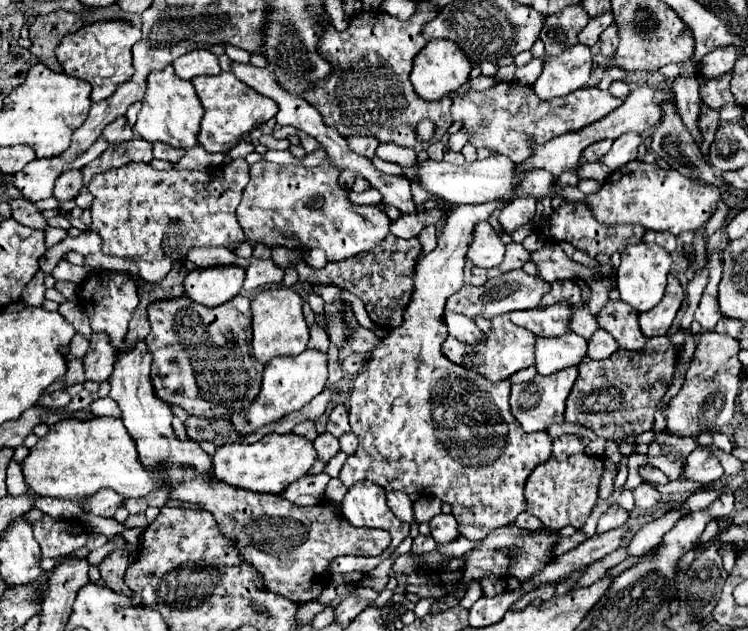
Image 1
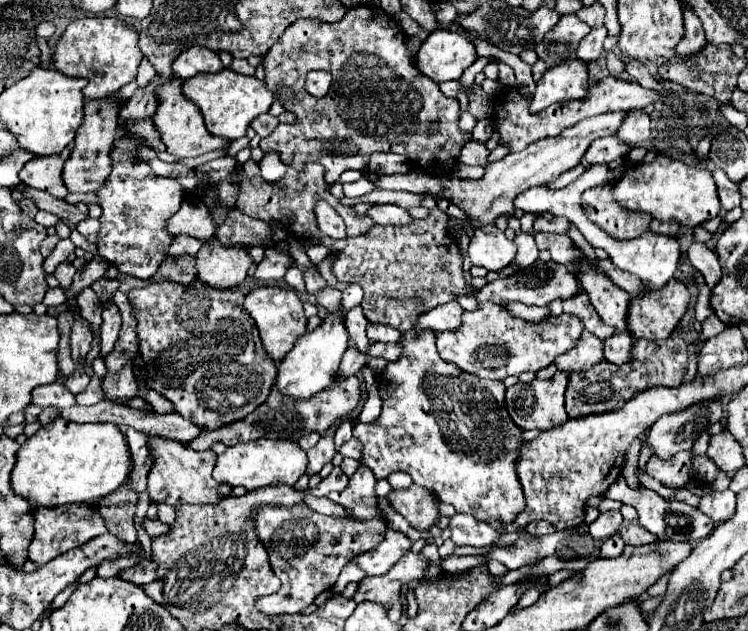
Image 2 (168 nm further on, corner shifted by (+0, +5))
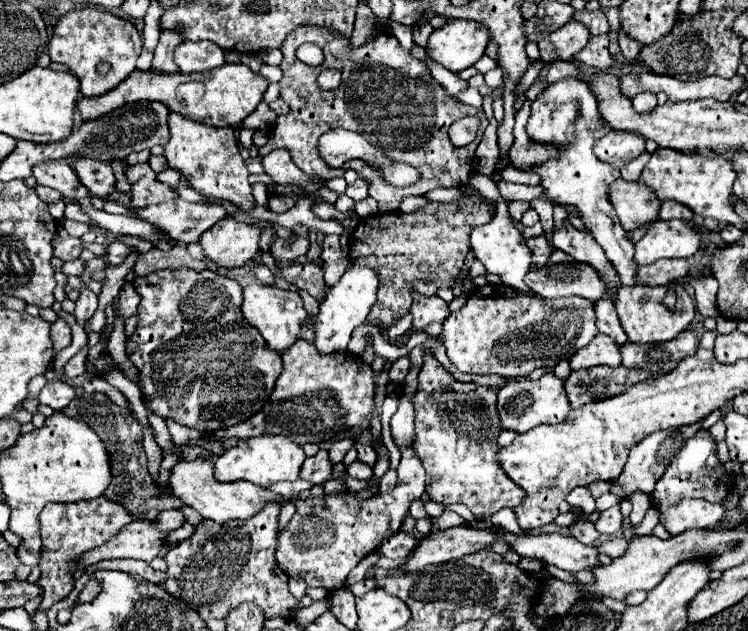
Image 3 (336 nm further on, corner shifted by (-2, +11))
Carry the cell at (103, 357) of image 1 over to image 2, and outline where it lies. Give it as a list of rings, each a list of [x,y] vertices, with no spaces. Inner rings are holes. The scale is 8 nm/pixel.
[[[112,301],[104,303],[104,311],[102,311],[102,325],[100,325],[100,357],[106,357],[116,341],[118,341],[118,333],[120,333],[120,313],[118,307]]]

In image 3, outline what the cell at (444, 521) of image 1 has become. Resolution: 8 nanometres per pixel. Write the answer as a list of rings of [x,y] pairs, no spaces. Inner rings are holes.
[[[508,531],[496,533],[500,541],[506,541],[516,549],[520,557],[534,557],[544,563],[556,565],[558,569],[564,569],[568,573],[578,573],[578,571],[592,571],[598,561],[598,549],[582,545],[574,537],[564,537],[564,535],[512,535]]]

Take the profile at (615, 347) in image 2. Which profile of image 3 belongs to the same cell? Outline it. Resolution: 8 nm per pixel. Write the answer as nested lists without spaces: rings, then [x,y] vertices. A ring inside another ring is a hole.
[[[682,331],[666,343],[626,343],[622,345],[622,365],[626,369],[648,369],[652,373],[670,373],[688,355],[696,353],[698,337],[694,331]]]

